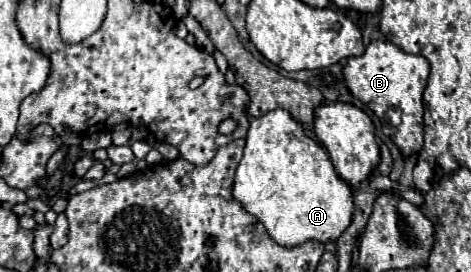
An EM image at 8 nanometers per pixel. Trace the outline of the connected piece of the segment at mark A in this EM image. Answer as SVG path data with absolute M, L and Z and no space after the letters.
M285 109L269 111L267 115L251 121L245 153L235 173L233 197L249 215L257 217L263 223L267 235L283 247L295 247L311 239L321 243L335 241L349 227L349 221L353 217L353 199L349 185L335 173L327 151L315 139L307 137L303 125L295 121Z

